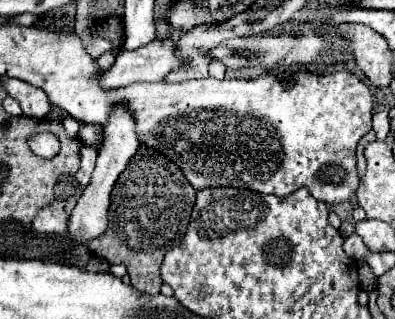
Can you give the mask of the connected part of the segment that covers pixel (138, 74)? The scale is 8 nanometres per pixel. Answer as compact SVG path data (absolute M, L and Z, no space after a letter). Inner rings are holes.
M176 36L166 42L152 40L152 44L136 50L122 50L108 70L98 72L96 82L104 90L122 88L132 82L162 82L170 70L180 66L174 50Z

